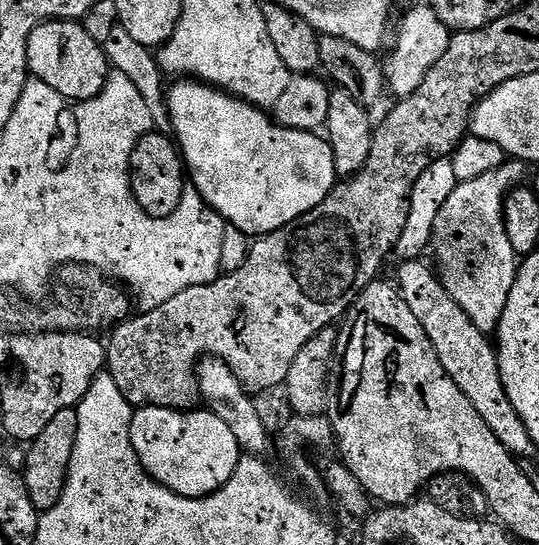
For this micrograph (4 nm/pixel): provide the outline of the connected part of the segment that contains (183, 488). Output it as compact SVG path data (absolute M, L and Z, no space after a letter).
M142 406L133 416L131 444L145 471L163 488L184 498L205 498L223 488L243 457L231 428L204 408L168 410Z

